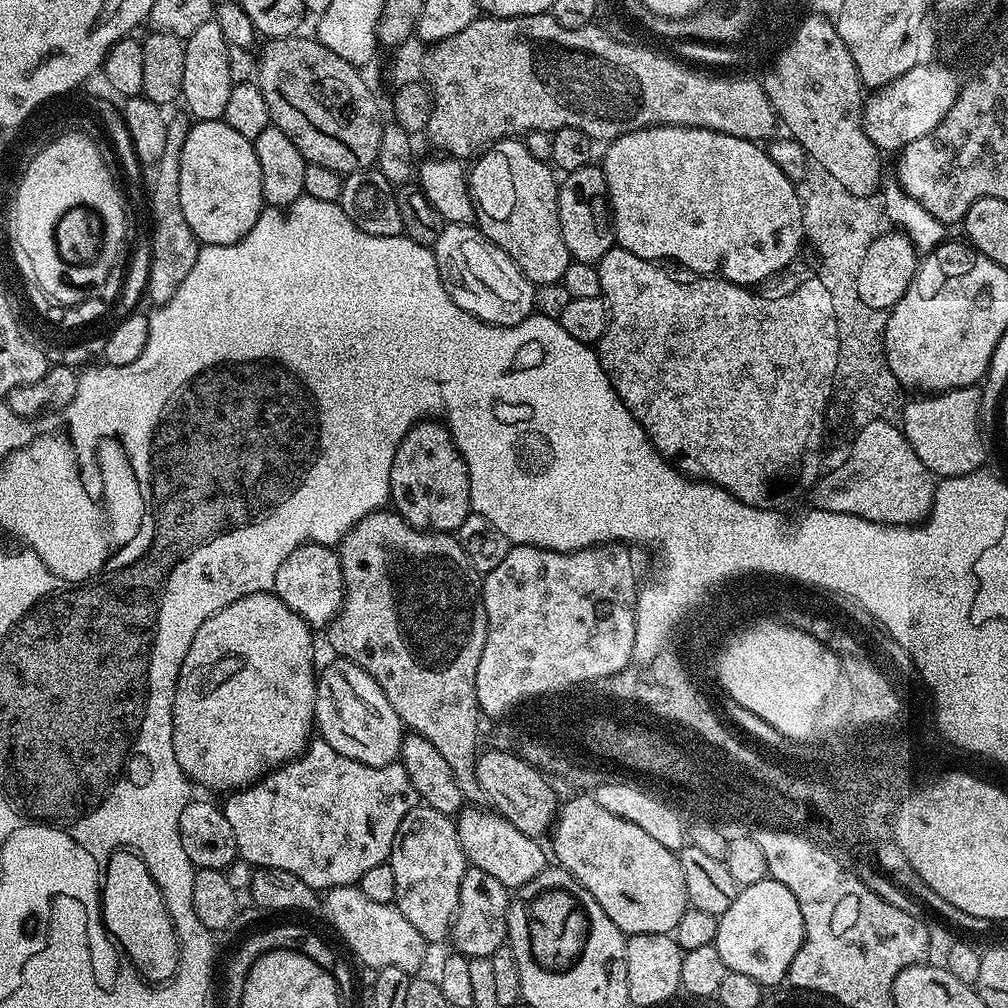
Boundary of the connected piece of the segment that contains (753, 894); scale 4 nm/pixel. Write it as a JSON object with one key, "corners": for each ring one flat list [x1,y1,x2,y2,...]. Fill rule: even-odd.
{"corners":[[774,879,743,885,737,891,730,910,718,918,716,949,722,954,722,962,729,972,746,974,761,986,783,981,790,962,804,941,802,910,798,910,798,898]]}

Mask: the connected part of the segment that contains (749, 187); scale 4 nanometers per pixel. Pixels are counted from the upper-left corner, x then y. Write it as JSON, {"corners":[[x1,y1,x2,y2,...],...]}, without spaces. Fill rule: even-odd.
{"corners":[[659,124,653,128,643,128,634,130,630,134,622,134,605,148,608,149,604,152,602,167,608,187,612,231,616,234,616,244,630,250,630,254,638,254,638,258,653,262,673,260,674,263,689,268,692,271,689,273,715,276,721,280,729,280,731,284,760,286,771,281,772,277,787,266,791,259,800,252,801,244,804,241,804,226,797,185,794,183,793,177,782,174,782,170,778,170,778,166,774,166,767,151,757,141,743,140,737,136,705,128,683,128,682,126]]}

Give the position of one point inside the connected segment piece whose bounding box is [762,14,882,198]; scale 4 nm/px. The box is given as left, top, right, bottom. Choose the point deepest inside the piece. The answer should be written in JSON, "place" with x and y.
{"place":[815,90]}

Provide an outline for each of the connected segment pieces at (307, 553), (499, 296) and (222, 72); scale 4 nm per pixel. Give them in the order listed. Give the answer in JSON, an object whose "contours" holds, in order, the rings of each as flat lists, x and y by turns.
{"contours":[[[299,544,278,570,274,594,313,629,331,624,344,607,344,575,339,551,327,544]],[[445,224,434,246,438,270,446,286,446,294,487,324,505,328,533,315,536,288,518,270,518,266,498,246,494,246,471,224]],[[213,18,206,22,206,26,198,26,194,34,190,34,184,40,184,65,182,66,182,104,185,104,187,115,193,121,219,120,226,110,226,101,230,99,232,89,232,75,230,74,230,58,228,57,229,45,222,34,222,26]]]}

